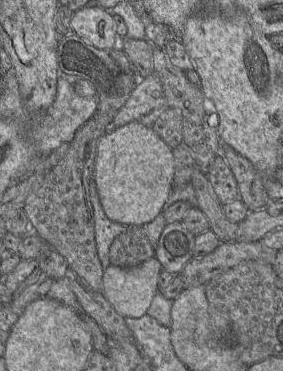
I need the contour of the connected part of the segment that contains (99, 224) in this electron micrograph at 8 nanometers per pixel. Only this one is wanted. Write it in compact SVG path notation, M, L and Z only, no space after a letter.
M94 174L90 179L88 190L93 209L97 254L102 267L105 269L110 265L109 248L111 243L118 235L124 233L128 226L113 222L106 216L100 202Z

